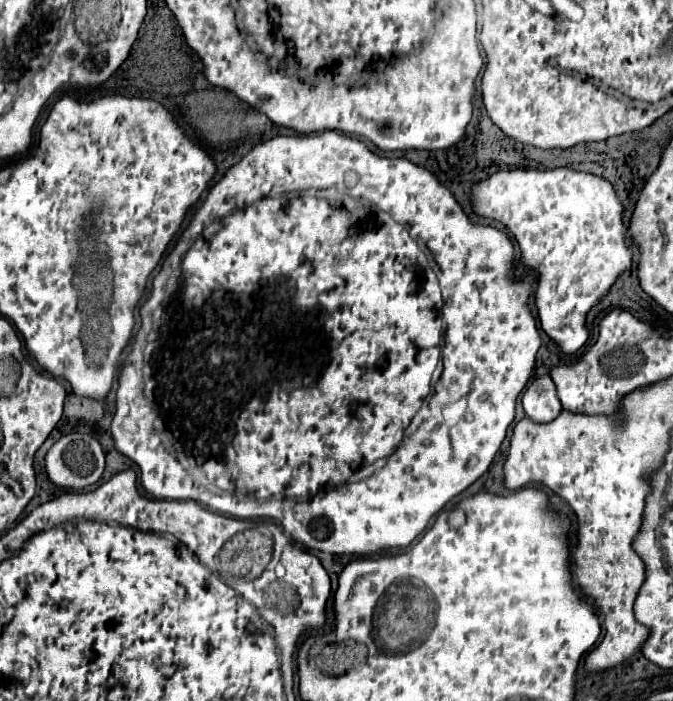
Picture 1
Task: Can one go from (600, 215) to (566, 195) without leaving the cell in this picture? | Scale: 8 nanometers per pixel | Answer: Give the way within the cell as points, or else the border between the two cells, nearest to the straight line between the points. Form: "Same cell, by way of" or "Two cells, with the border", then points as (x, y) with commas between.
Same cell, by way of (585, 201)

